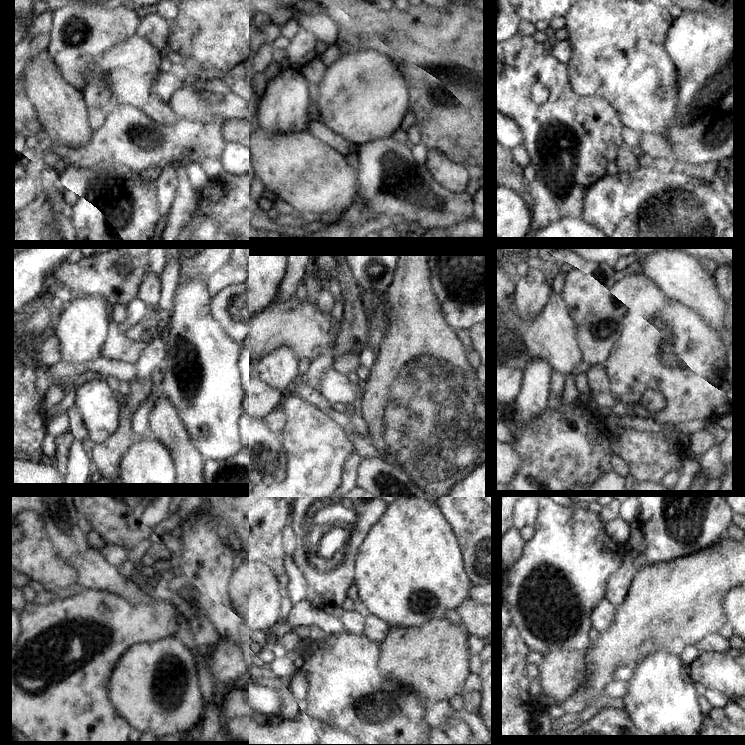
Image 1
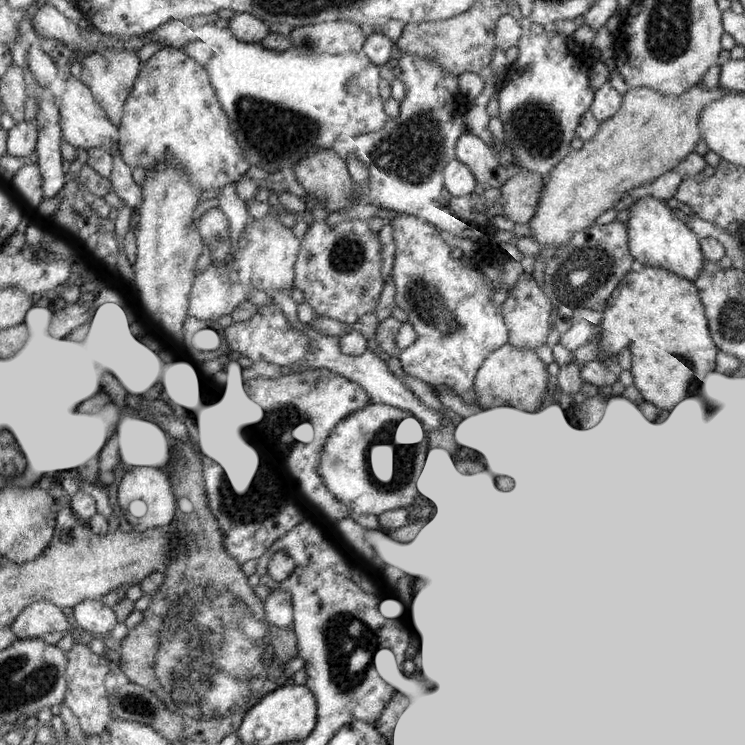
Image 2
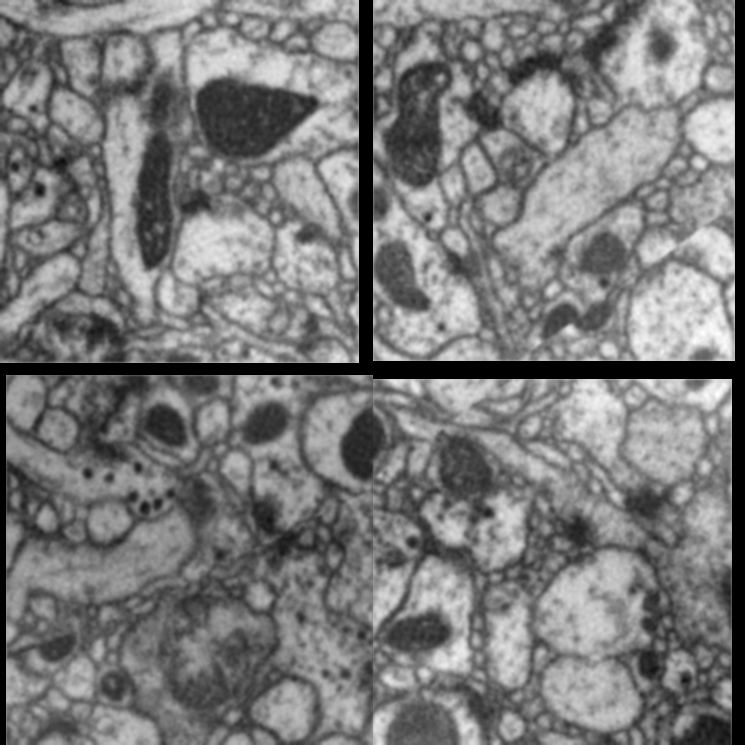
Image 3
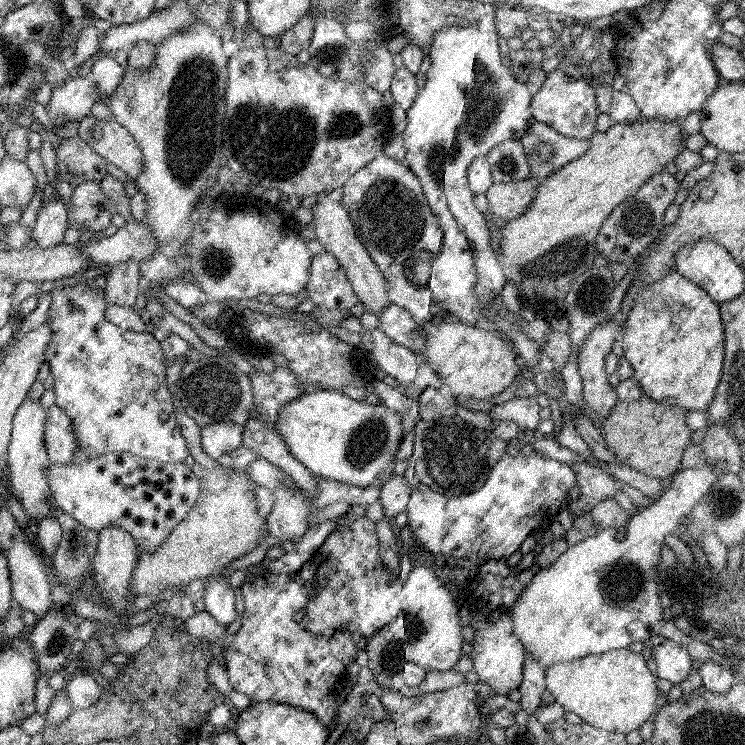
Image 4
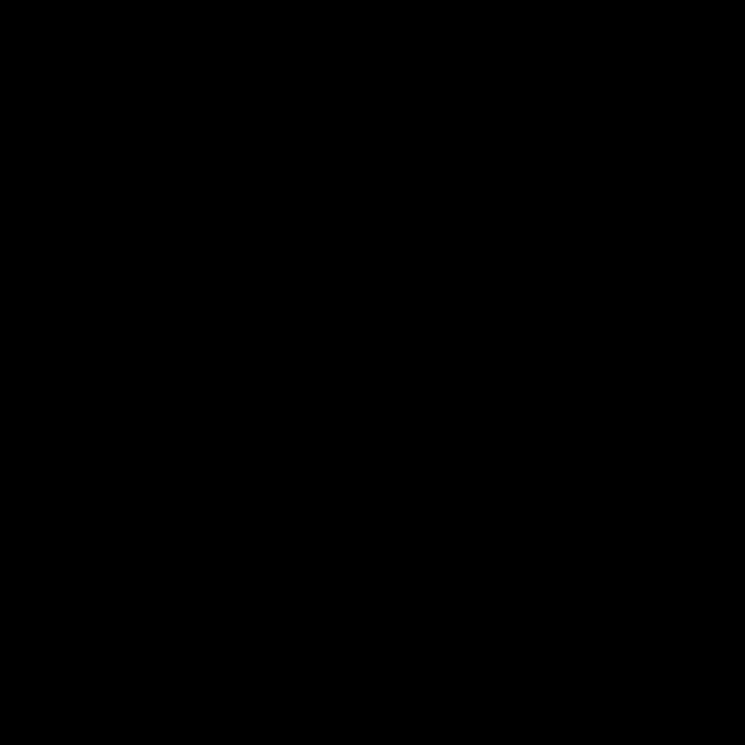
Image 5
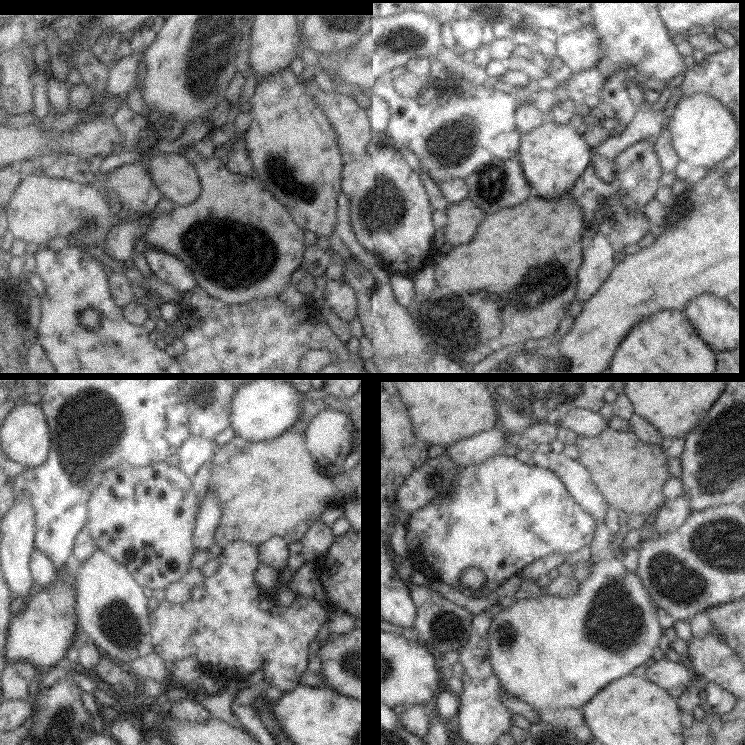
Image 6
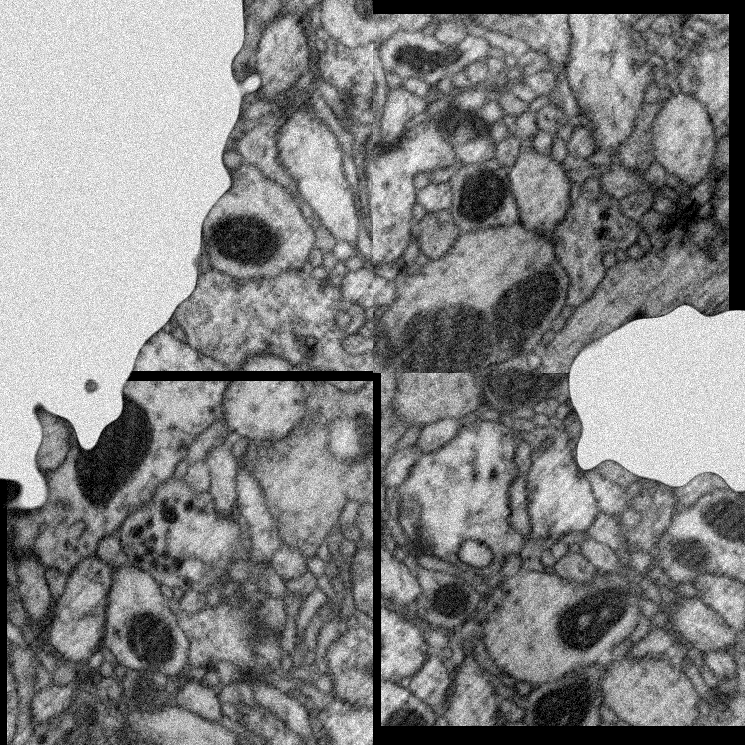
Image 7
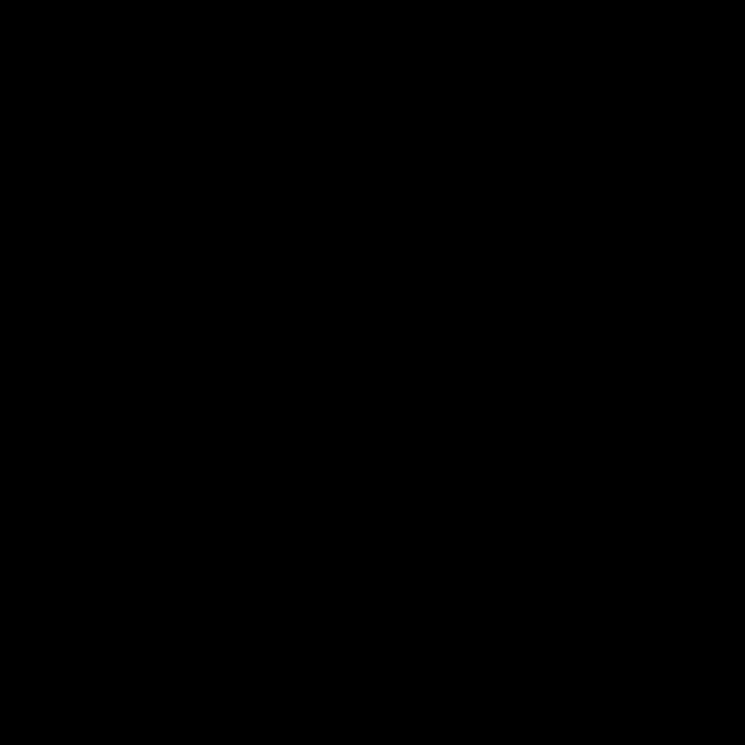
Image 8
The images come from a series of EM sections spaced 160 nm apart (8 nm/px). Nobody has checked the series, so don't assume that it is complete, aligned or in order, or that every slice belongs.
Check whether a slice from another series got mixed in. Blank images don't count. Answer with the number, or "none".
none

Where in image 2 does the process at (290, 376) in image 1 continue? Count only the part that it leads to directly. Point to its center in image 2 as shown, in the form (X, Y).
(41, 619)

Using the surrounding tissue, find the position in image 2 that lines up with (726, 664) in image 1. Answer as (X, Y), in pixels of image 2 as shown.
(712, 181)

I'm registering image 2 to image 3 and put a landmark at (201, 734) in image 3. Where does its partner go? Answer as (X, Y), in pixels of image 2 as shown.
(204, 743)

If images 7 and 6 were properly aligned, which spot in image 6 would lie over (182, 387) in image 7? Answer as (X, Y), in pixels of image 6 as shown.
(164, 386)

